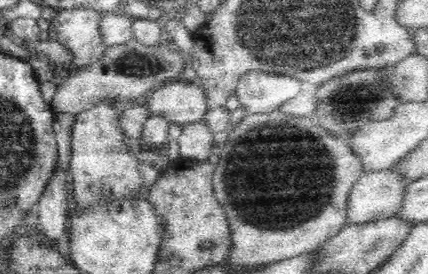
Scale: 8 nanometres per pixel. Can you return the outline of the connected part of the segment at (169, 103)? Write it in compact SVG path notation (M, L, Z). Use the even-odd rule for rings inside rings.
M172 80L136 103L148 106L150 117L164 117L177 125L202 121L207 110L206 97L198 81Z

